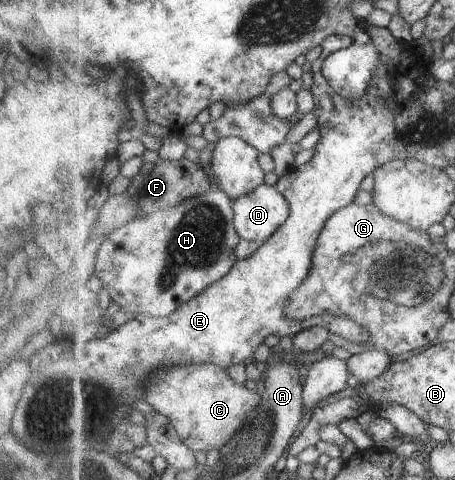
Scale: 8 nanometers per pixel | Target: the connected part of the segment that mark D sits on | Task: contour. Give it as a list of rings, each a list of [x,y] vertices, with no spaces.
[[[260,185],[253,193],[242,195],[234,201],[235,229],[238,230],[243,240],[254,241],[263,245],[279,228],[286,223],[290,216],[290,202],[276,186]]]

